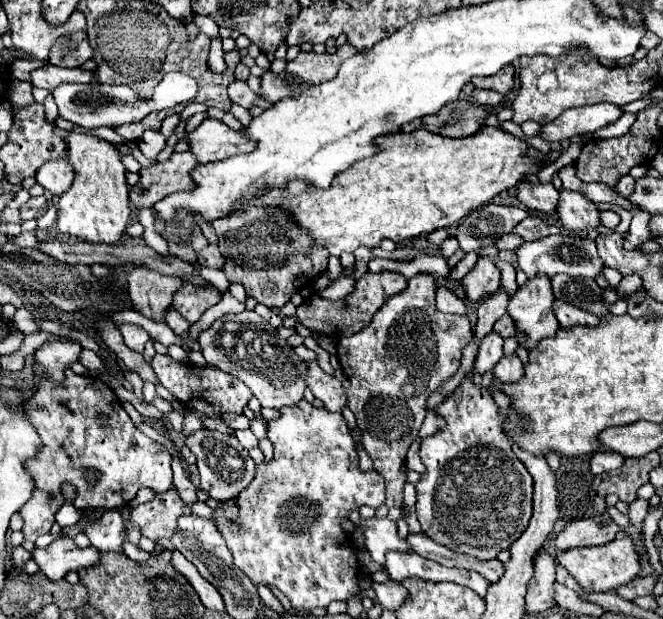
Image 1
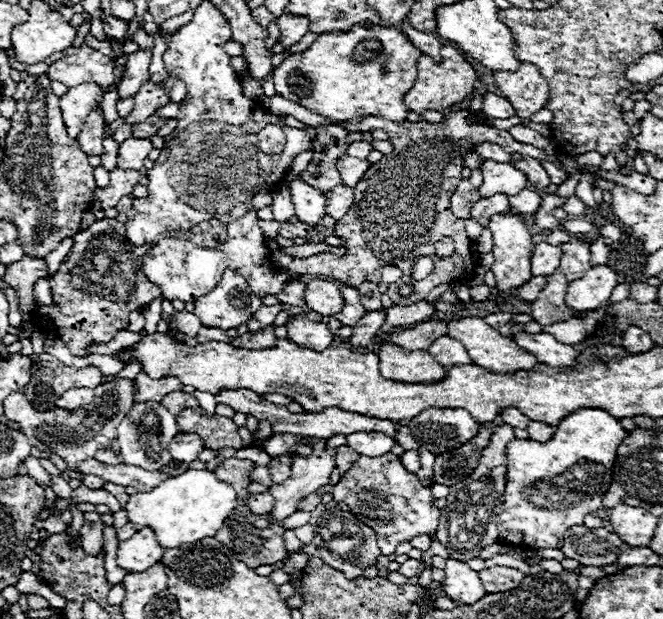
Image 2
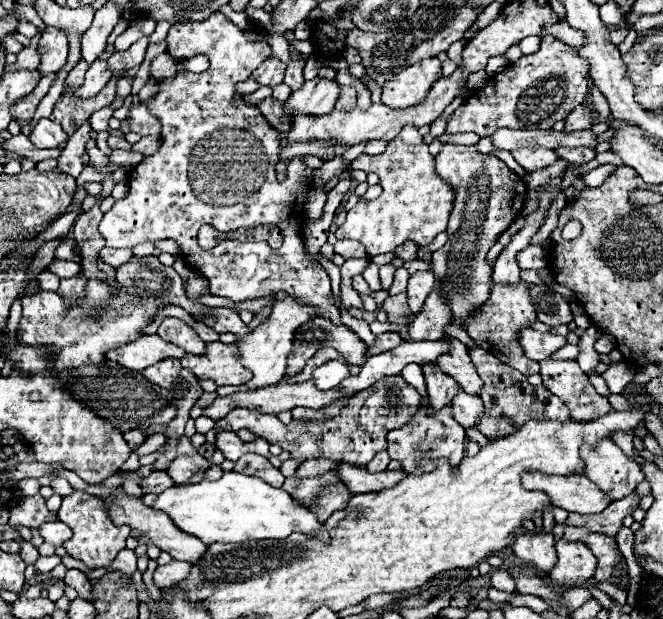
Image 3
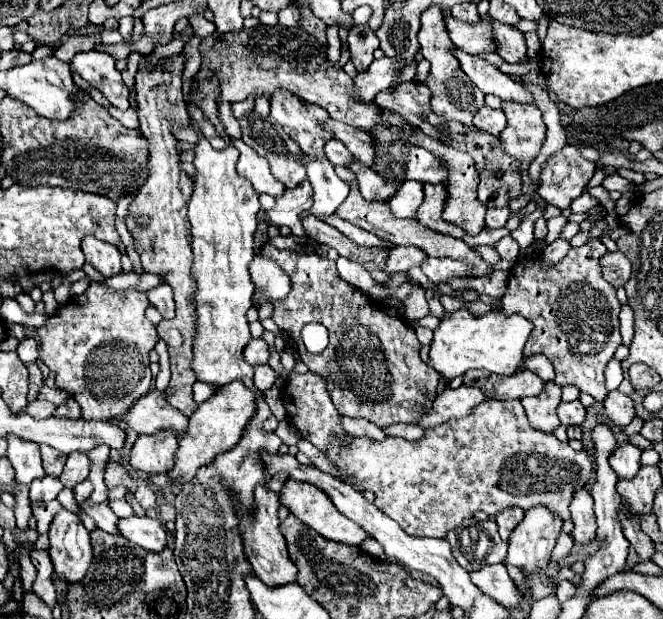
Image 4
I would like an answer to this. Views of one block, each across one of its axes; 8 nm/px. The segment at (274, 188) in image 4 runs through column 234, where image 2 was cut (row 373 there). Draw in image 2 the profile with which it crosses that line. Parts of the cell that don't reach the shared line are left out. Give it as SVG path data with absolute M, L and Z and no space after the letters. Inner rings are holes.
M140 372L136 376L136 386L138 386L136 402L144 402L144 400L162 400L168 392L182 390L184 384L180 384L180 380L176 380L174 376L164 376L154 380L146 376L146 372Z

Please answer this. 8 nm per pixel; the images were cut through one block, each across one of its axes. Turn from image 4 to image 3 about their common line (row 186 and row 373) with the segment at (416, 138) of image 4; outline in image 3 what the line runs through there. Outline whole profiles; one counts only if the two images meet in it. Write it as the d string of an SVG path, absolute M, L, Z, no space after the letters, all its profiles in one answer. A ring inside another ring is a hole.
M452 340L450 354L444 354L436 360L440 370L448 376L452 376L468 394L478 396L482 390L482 380L476 374L476 366L472 364L468 356L468 348L460 340Z

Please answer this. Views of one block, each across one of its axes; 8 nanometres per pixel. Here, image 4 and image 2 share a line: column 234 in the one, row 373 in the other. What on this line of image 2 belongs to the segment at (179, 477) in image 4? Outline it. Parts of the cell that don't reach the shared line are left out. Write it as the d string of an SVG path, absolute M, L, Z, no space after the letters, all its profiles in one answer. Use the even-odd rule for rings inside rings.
M384 340L380 344L380 372L384 378L420 384L442 380L446 370L426 350L406 350Z

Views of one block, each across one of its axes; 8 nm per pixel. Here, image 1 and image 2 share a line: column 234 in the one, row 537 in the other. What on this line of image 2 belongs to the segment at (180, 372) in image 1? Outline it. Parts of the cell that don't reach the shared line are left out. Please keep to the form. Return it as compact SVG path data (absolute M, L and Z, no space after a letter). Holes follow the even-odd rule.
M396 454L366 458L360 456L354 466L334 486L334 500L348 504L348 508L370 526L378 536L378 546L384 556L394 554L400 542L410 542L418 534L434 534L440 512L432 506L432 492L424 488L416 474L410 474ZM374 492L374 494L366 494Z

